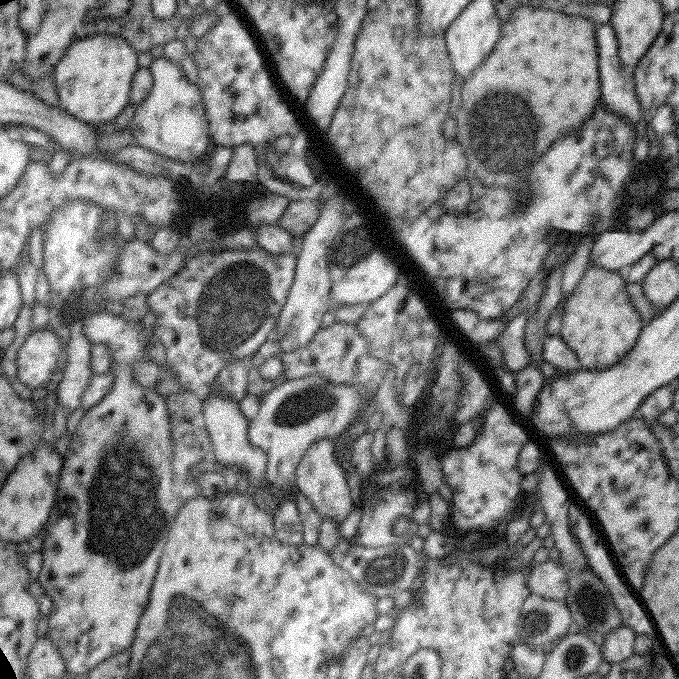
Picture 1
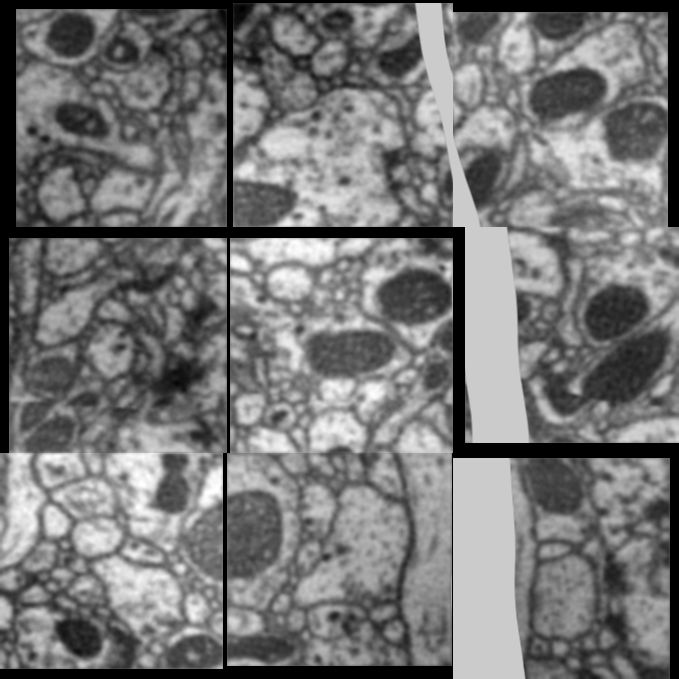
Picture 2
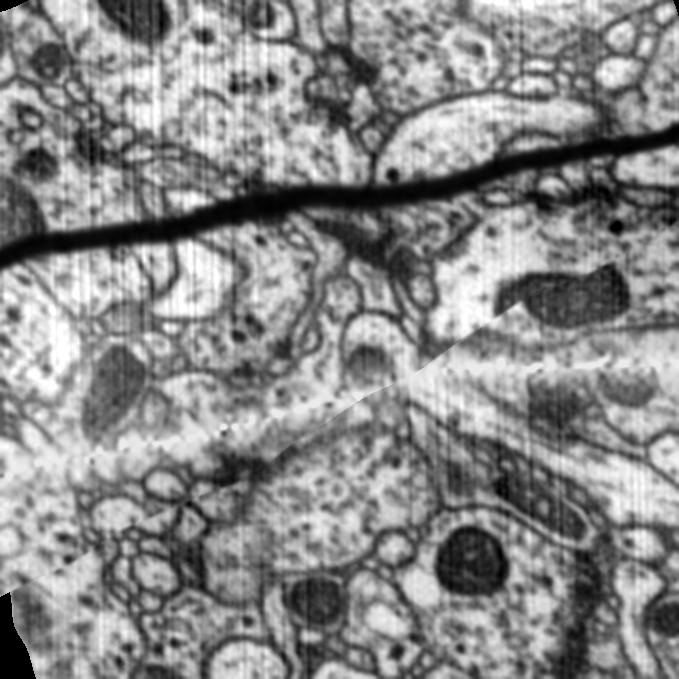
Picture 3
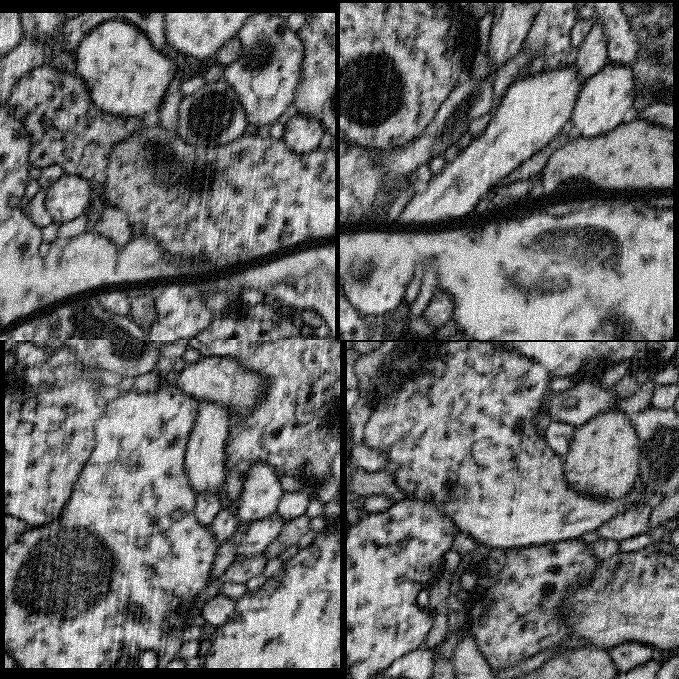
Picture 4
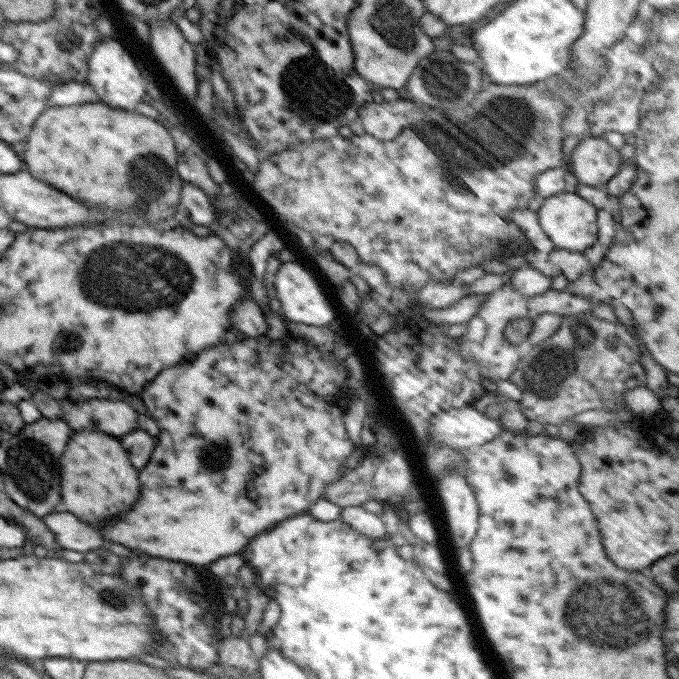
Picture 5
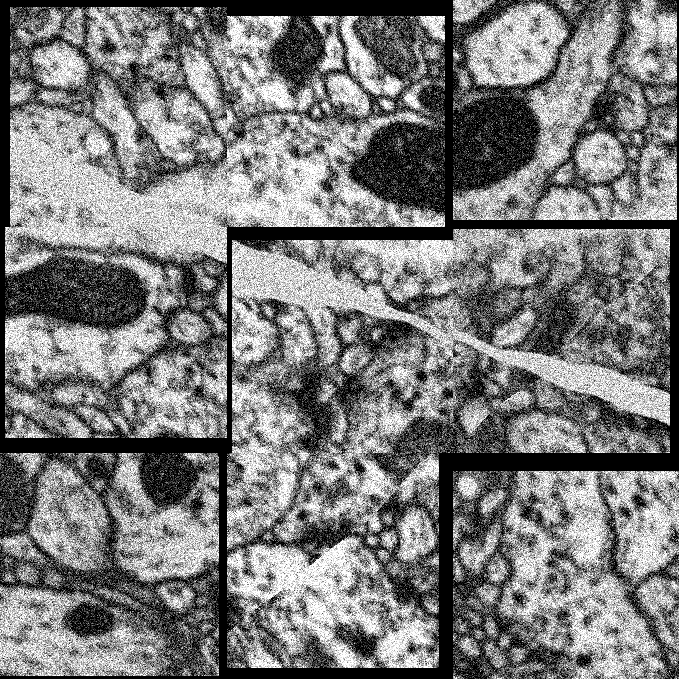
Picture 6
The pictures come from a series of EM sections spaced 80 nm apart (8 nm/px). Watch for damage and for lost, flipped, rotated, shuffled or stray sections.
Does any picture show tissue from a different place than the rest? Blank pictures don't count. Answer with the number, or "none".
2

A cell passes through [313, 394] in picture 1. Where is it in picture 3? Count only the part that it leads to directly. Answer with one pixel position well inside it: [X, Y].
[202, 287]

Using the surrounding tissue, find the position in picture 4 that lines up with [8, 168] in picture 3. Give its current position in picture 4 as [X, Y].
[105, 618]

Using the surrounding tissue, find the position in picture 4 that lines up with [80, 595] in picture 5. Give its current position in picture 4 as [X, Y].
[616, 582]

